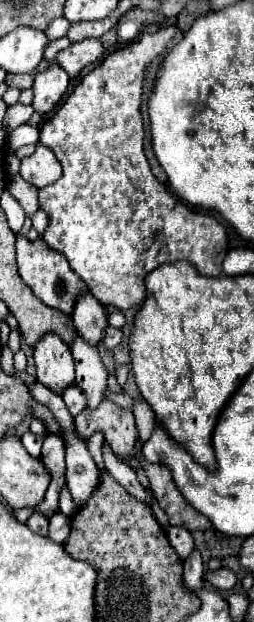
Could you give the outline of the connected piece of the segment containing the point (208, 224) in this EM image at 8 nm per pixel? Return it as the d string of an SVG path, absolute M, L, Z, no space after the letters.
M173 24L153 34L143 34L139 40L109 54L73 88L55 116L41 126L39 142L51 148L63 166L63 176L55 184L39 188L39 208L49 218L49 226L41 238L49 248L61 252L67 258L71 270L87 284L89 292L101 304L111 304L121 310L143 302L145 272L151 272L153 268L167 262L189 260L199 268L199 274L219 276L223 258L227 254L225 228L211 214L175 200L167 186L153 176L143 152L145 134L139 114L143 72L155 56L163 54L175 32L177 26Z

